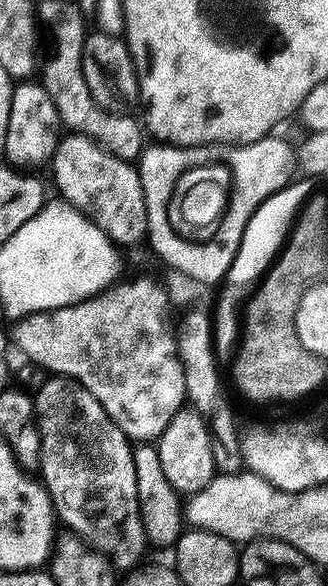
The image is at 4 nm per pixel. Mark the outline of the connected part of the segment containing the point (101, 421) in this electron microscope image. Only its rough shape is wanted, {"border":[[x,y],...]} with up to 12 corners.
{"border":[[74,377],[33,393],[54,512],[116,570],[145,550],[132,442]]}

